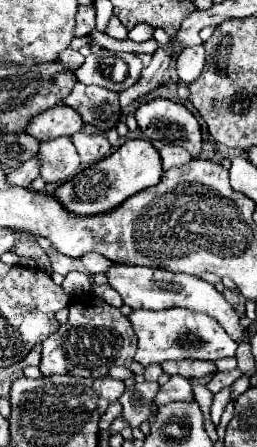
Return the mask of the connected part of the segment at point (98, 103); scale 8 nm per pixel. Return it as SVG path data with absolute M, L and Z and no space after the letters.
M76 82L70 96L66 96L62 102L74 108L82 116L84 124L94 124L96 128L102 128L102 132L112 130L122 116L118 92L106 90L102 86L86 86Z

